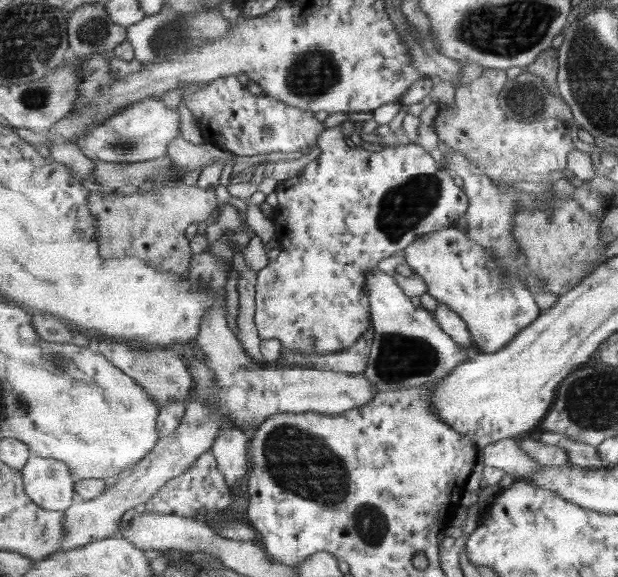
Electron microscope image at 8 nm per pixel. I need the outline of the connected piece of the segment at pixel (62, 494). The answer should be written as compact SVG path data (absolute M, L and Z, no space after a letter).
M32 455L21 470L25 491L36 504L64 512L73 505L77 481L65 463Z

